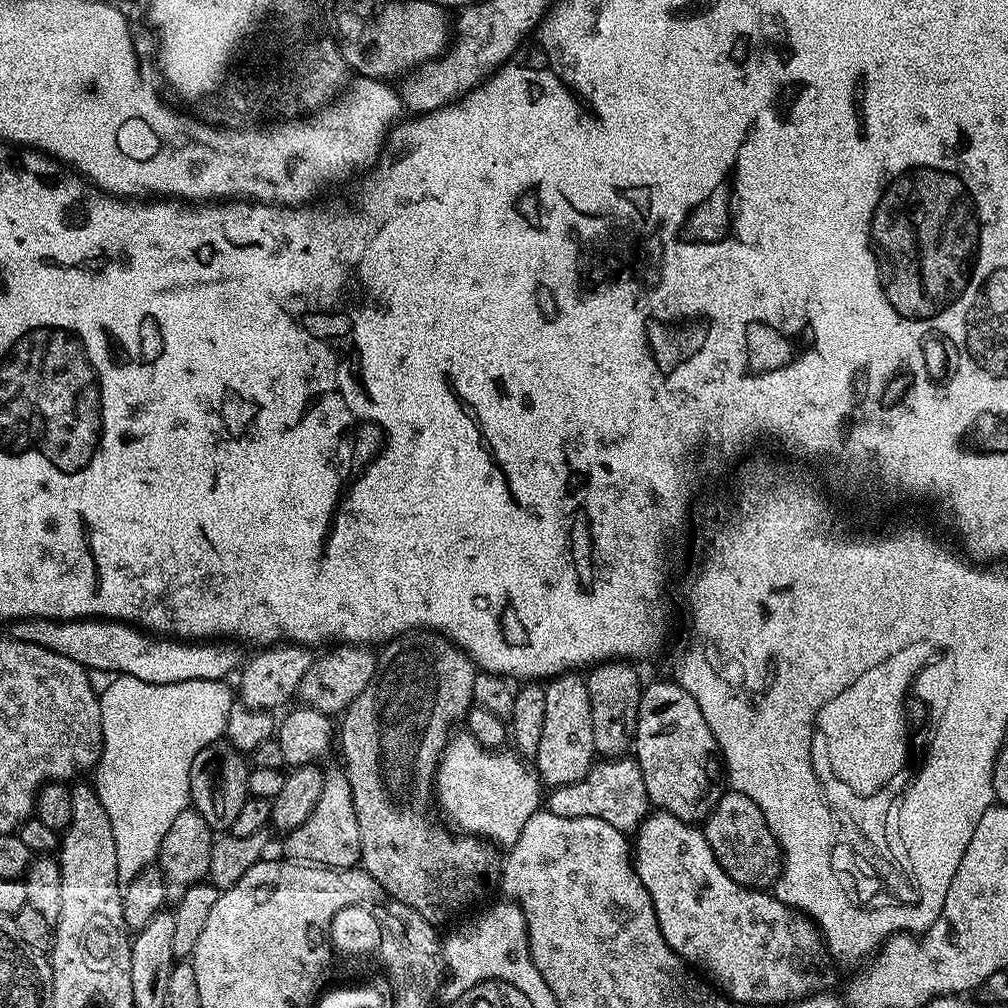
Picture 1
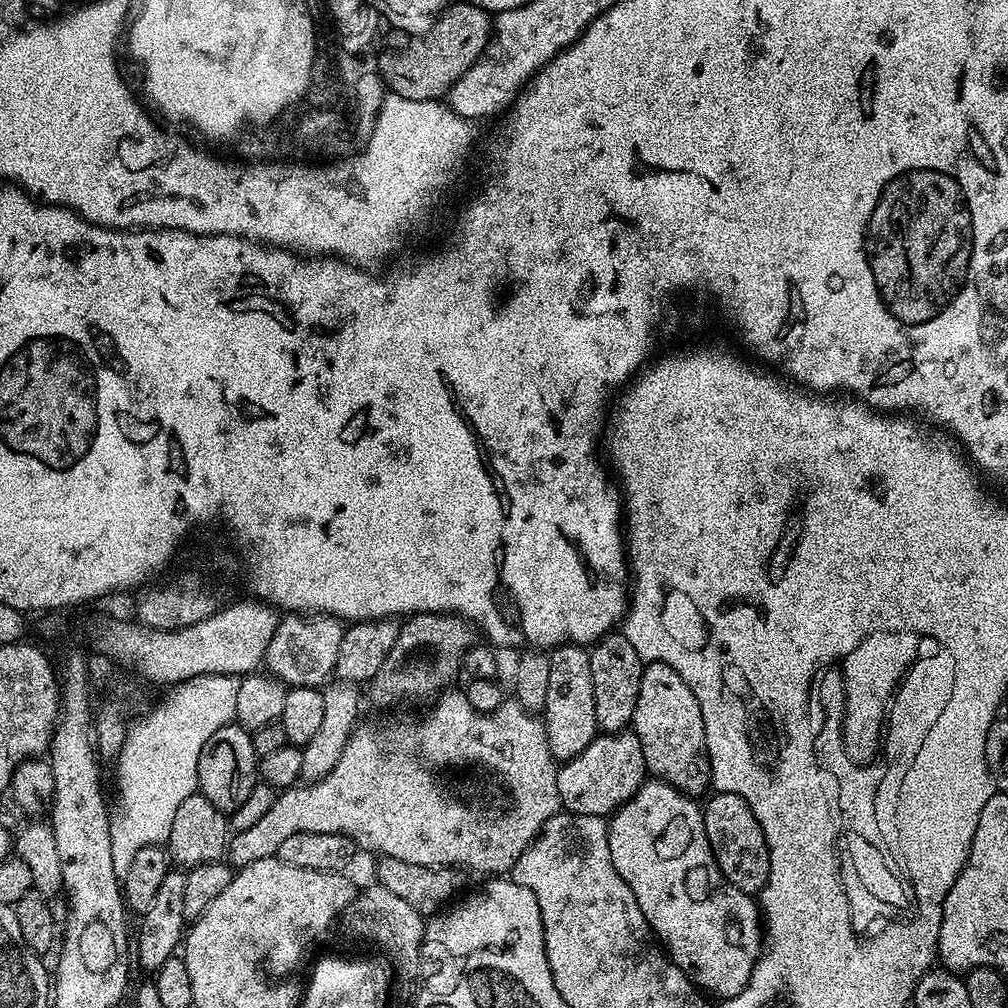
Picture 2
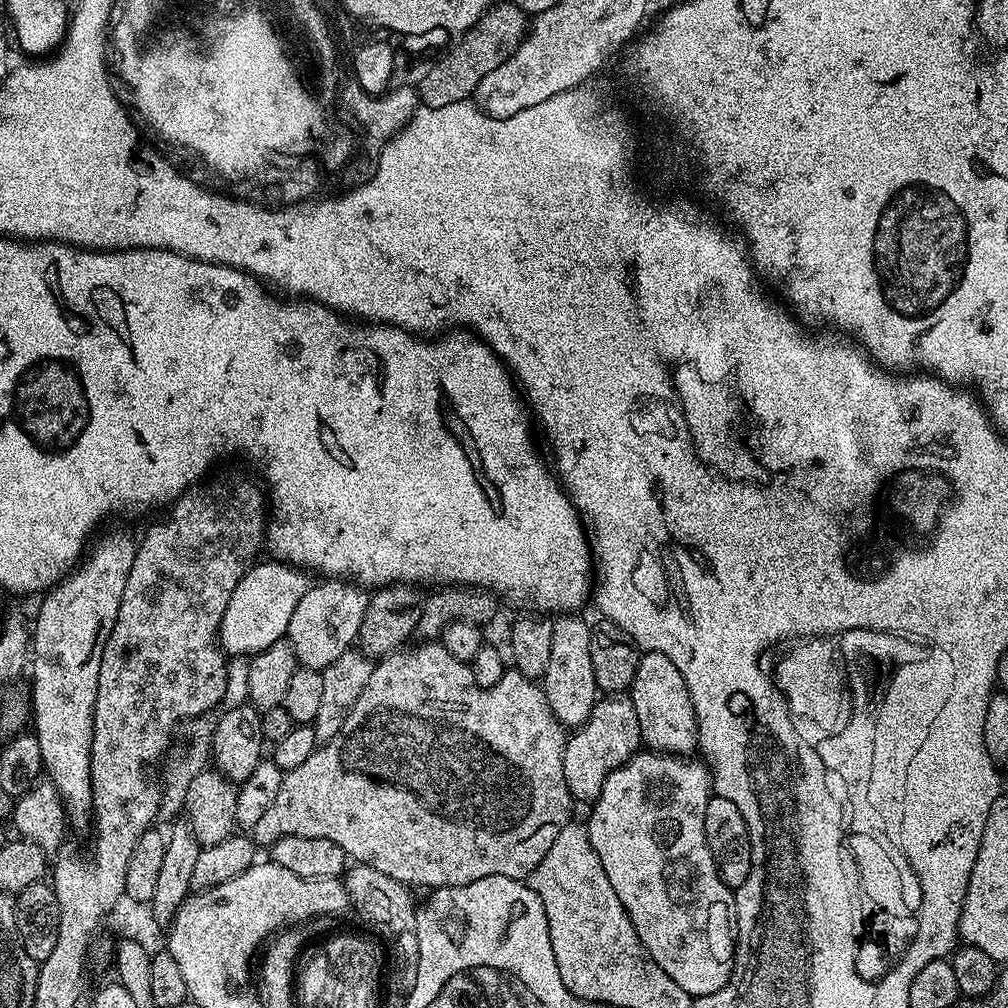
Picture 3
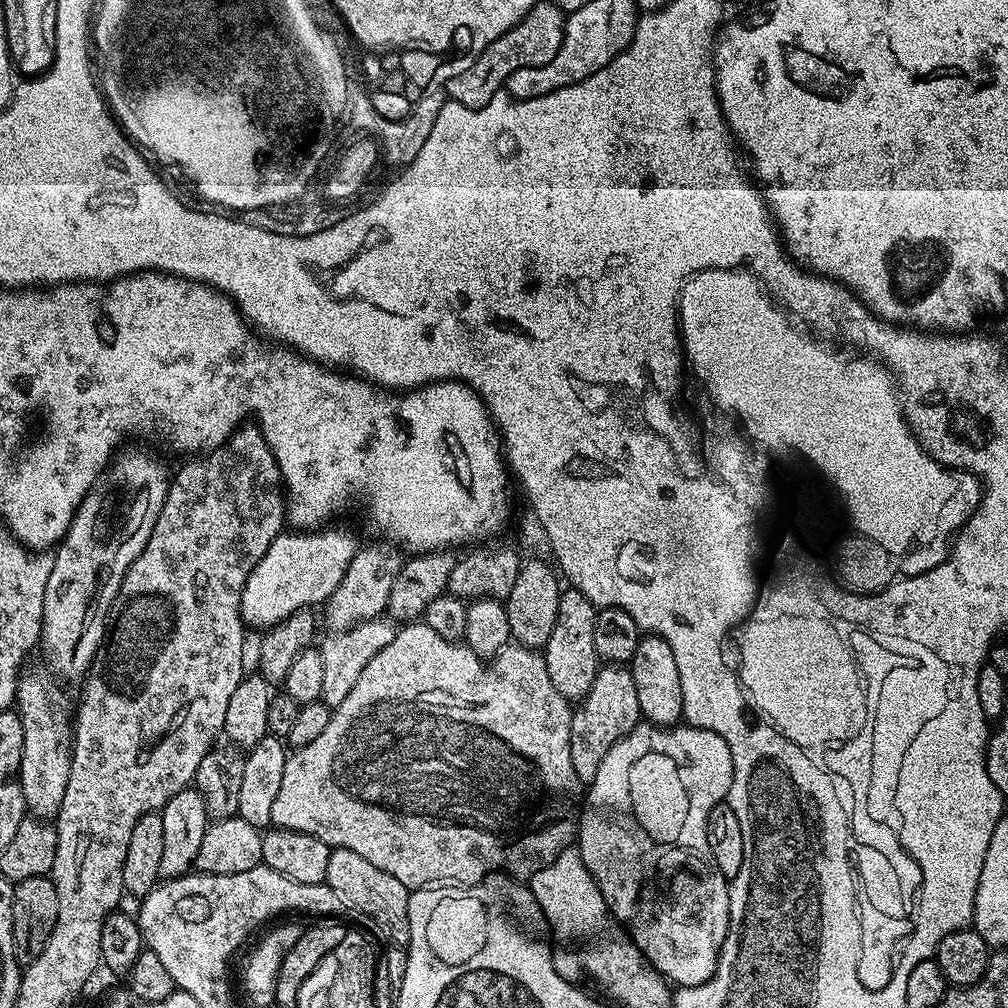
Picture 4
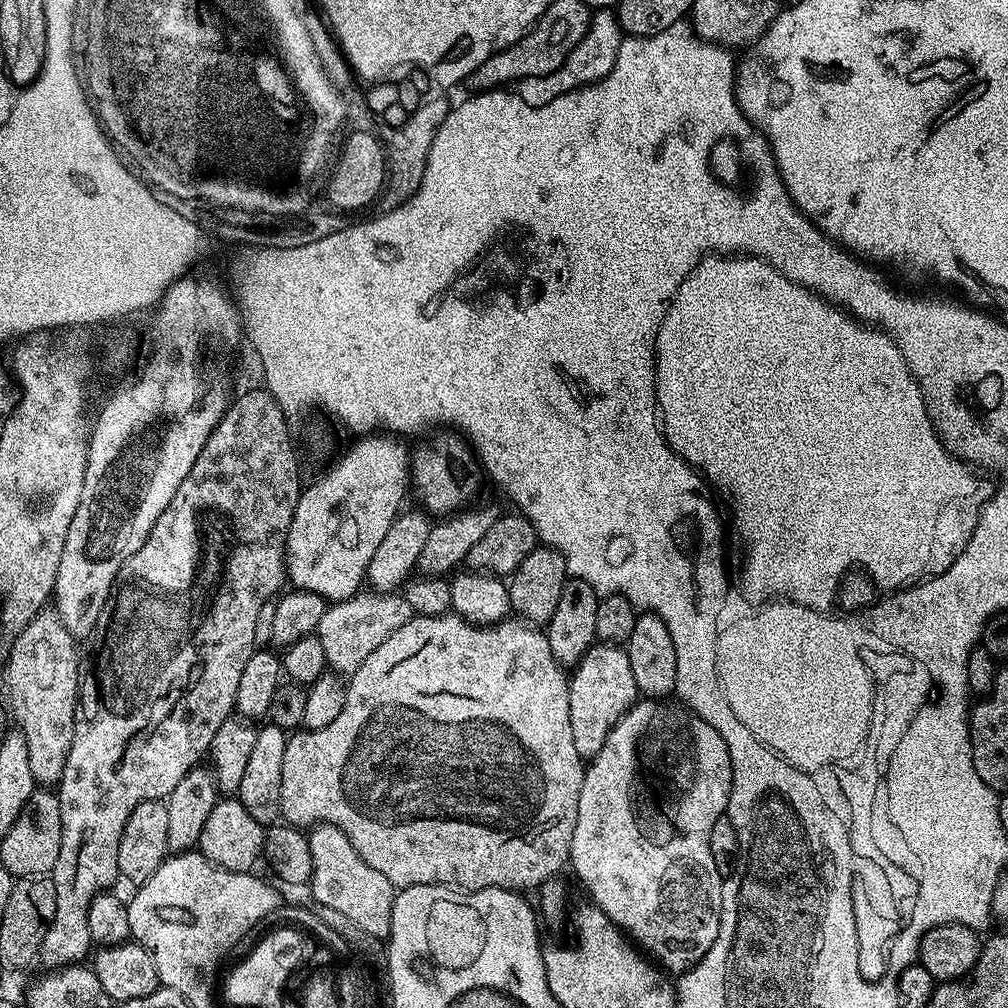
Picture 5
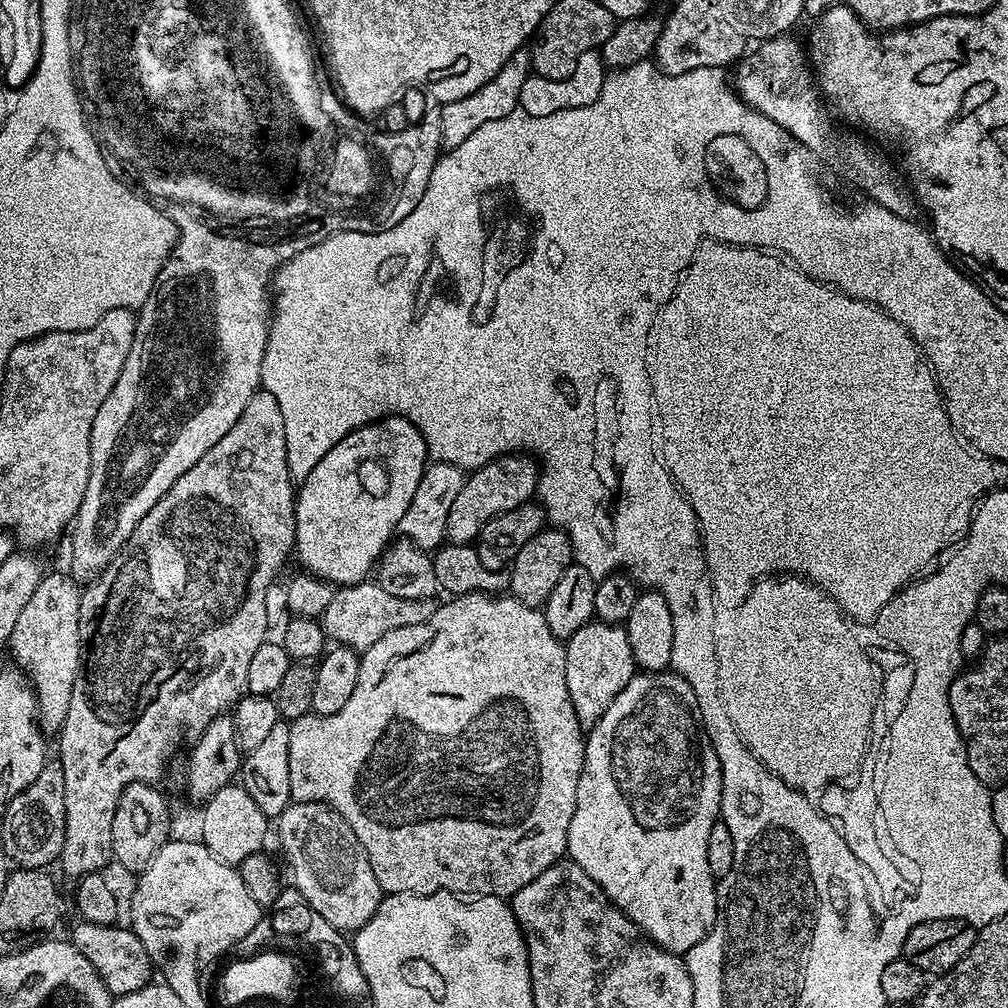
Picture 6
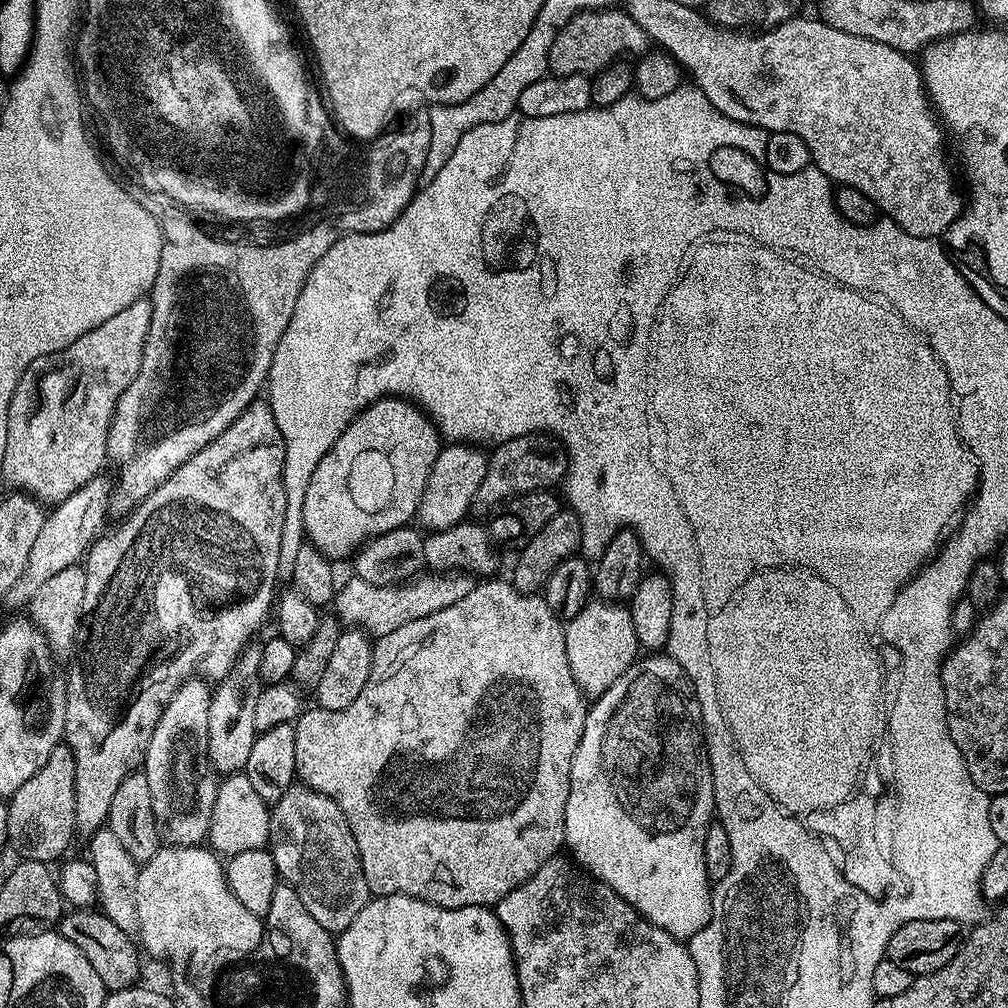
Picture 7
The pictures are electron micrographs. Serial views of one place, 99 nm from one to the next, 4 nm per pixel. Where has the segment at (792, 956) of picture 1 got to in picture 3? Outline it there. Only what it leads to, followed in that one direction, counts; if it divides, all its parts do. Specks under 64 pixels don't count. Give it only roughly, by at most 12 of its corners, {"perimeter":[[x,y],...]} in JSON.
{"perimeter":[[641,750],[586,820],[650,958],[728,984],[734,892],[707,763]]}

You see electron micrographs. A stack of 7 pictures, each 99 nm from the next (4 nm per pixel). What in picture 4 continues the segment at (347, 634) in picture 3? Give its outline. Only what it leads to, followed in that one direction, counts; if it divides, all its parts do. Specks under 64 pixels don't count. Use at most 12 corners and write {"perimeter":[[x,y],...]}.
{"perimeter":[[361,547],[323,605],[333,633],[387,609],[405,557]]}

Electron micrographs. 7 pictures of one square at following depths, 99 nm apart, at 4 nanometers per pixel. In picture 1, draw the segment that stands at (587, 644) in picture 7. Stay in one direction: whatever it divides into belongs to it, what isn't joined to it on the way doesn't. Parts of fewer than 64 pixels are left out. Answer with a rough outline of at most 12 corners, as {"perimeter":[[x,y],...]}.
{"perimeter":[[601,759],[551,789],[558,818],[635,833],[650,814],[640,763]]}

